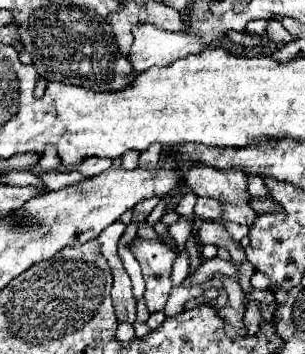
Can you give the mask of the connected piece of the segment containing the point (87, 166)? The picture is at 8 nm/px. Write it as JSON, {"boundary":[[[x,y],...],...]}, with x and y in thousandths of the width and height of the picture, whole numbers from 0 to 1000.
{"boundary":[[[289,446],[289,452],[262,458],[249,480],[282,497],[315,497],[315,492],[334,492],[341,480],[354,480],[361,469],[367,469],[361,446]]]}

